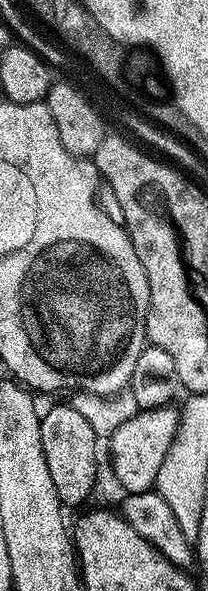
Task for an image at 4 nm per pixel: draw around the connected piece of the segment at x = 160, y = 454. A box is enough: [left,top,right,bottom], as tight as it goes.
[107,407,180,493]

